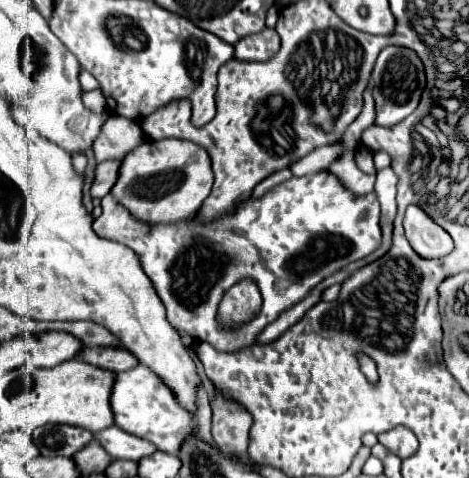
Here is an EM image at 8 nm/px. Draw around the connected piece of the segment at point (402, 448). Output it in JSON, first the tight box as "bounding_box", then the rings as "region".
{"bounding_box":[378,427,418,459],"region":[[[396,427],[396,429],[390,429],[382,435],[378,435],[378,441],[388,447],[390,451],[394,451],[394,455],[406,459],[410,455],[414,455],[414,451],[418,449],[418,439],[416,435],[406,429],[406,427]]]}

